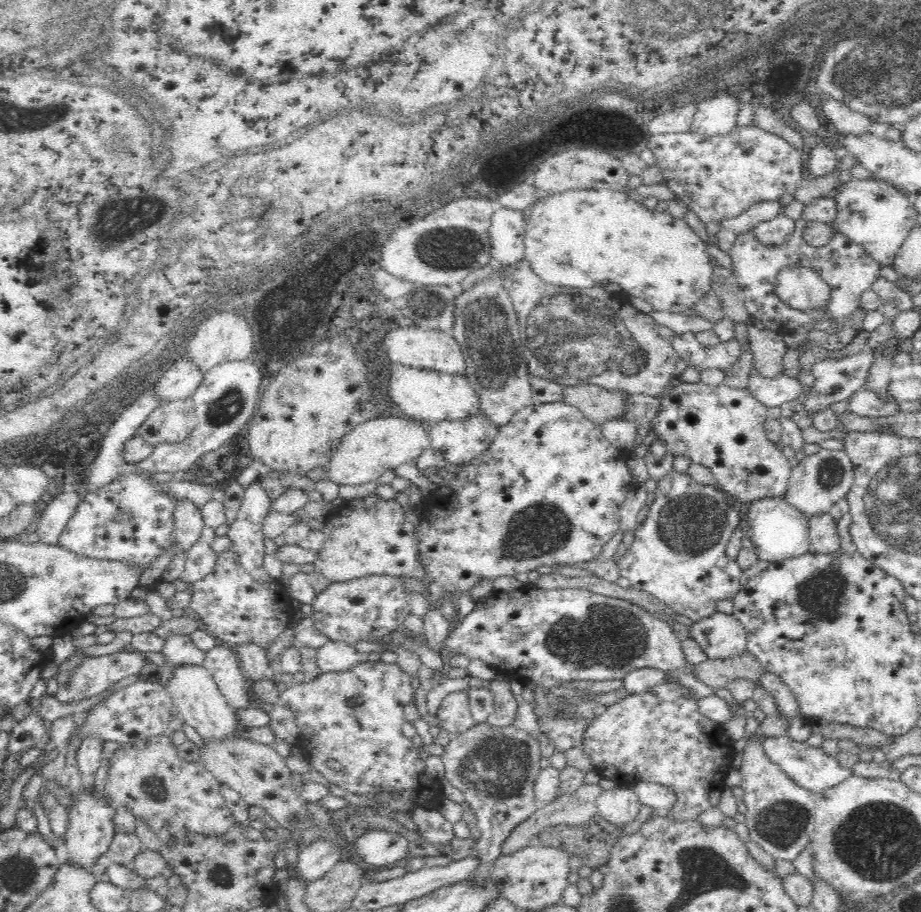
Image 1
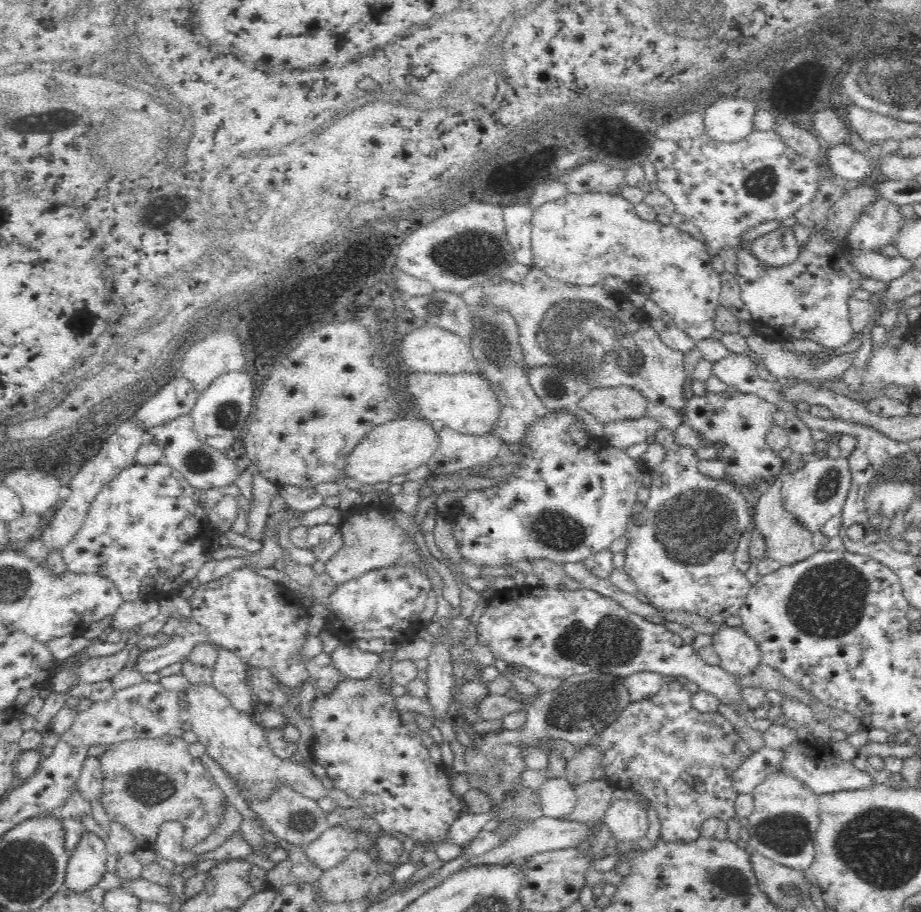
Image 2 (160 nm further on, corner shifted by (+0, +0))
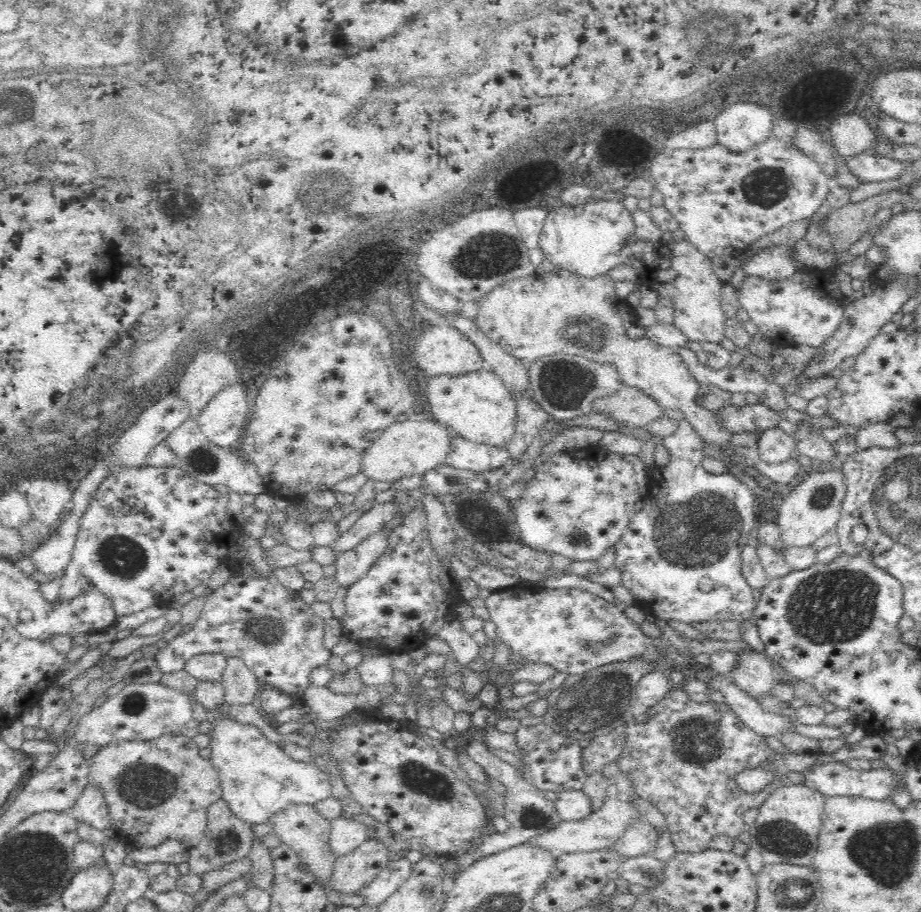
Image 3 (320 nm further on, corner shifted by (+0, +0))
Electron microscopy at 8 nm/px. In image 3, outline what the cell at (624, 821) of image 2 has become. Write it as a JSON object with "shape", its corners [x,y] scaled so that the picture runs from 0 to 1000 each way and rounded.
{"shape":[[[700,899],[687,902],[680,908],[678,917],[670,921],[668,933],[679,942],[708,938],[711,933],[716,933],[717,918],[713,908]]]}

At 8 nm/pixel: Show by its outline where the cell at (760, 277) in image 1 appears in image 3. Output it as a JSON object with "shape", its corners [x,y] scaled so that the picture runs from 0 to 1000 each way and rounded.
{"shape":[[[871,294],[851,307],[810,303],[801,327],[823,359],[824,371],[841,374],[844,380],[877,378],[888,382],[910,362],[915,351],[919,334],[914,323],[915,307],[909,294],[898,297]]]}

